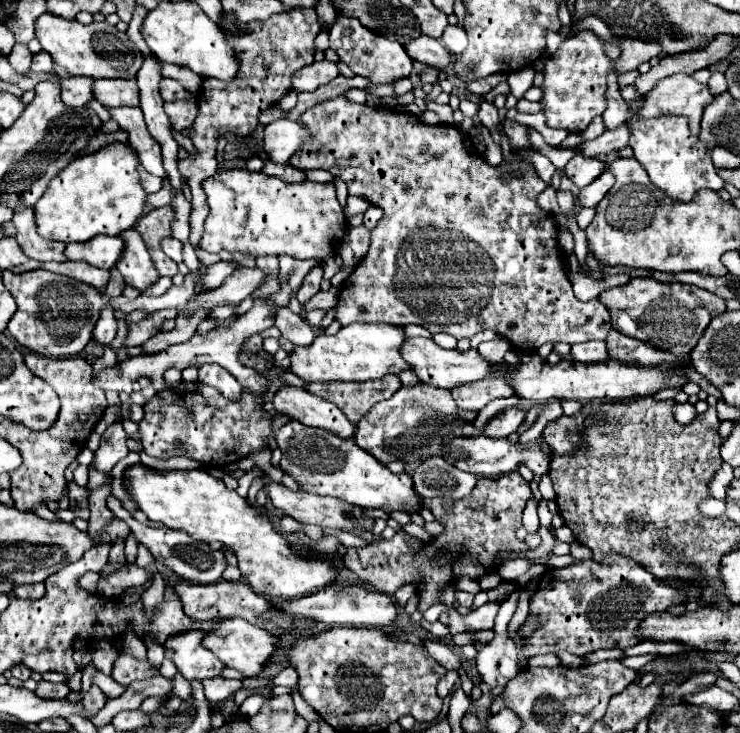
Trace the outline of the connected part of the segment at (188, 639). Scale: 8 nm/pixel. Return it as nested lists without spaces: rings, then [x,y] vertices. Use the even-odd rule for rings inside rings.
[[[181,633],[181,637],[169,637],[169,641],[165,641],[165,657],[169,657],[179,673],[189,681],[217,677],[225,667],[201,645],[201,635],[203,633]]]

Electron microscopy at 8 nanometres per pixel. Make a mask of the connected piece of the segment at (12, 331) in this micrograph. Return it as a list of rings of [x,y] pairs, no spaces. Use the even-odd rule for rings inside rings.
[[[27,271],[27,273],[3,273],[3,283],[11,291],[11,295],[17,301],[17,311],[9,321],[9,335],[23,345],[25,349],[45,355],[45,357],[71,357],[77,355],[85,349],[85,345],[91,341],[91,331],[99,319],[99,313],[105,305],[111,305],[117,311],[131,313],[131,311],[143,311],[143,313],[153,313],[161,311],[167,307],[181,307],[185,305],[193,295],[195,295],[195,281],[191,275],[185,277],[185,283],[181,287],[173,285],[165,295],[161,297],[137,297],[137,299],[127,299],[123,295],[109,299],[105,293],[95,289],[93,285],[87,285],[83,281],[77,283],[77,293],[75,293],[75,281],[67,279],[63,275],[55,275],[51,271]]]

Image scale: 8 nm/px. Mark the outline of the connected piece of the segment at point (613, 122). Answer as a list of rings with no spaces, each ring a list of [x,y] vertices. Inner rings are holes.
[[[611,73],[607,77],[609,81],[609,87],[607,87],[607,109],[603,113],[603,121],[605,121],[605,129],[607,131],[613,131],[621,125],[627,123],[629,119],[629,105],[623,101],[623,97],[619,95],[619,87],[617,87],[617,75]]]

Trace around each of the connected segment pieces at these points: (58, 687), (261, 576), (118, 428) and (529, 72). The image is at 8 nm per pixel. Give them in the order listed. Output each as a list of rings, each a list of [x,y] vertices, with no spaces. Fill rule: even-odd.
[[[39,681],[35,693],[37,693],[37,697],[45,697],[45,699],[53,699],[53,701],[61,701],[61,699],[67,697],[69,687],[67,687],[67,683],[49,683],[49,681]]]
[[[143,463],[129,465],[123,471],[123,489],[137,507],[155,523],[185,531],[201,541],[221,541],[235,549],[243,579],[259,593],[281,599],[313,593],[335,579],[335,571],[323,561],[303,561],[289,547],[289,541],[267,521],[267,515],[247,505],[243,497],[229,491],[223,481],[203,469],[153,469]]]
[[[113,423],[101,435],[101,445],[95,451],[95,465],[99,471],[111,471],[113,465],[127,457],[127,433],[121,423]]]
[[[525,67],[525,69],[519,69],[519,71],[513,71],[507,75],[507,83],[509,83],[509,91],[513,97],[521,99],[523,93],[533,85],[533,77],[535,77],[535,71],[533,67]]]

